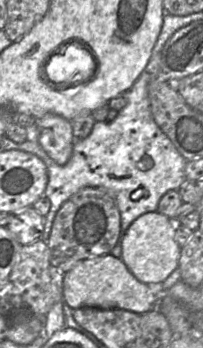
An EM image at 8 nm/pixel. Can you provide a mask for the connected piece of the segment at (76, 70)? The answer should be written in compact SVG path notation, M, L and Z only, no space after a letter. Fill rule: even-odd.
M70 42L55 52L44 65L44 76L50 83L69 83L78 74L86 76L95 70L89 47L81 42Z

